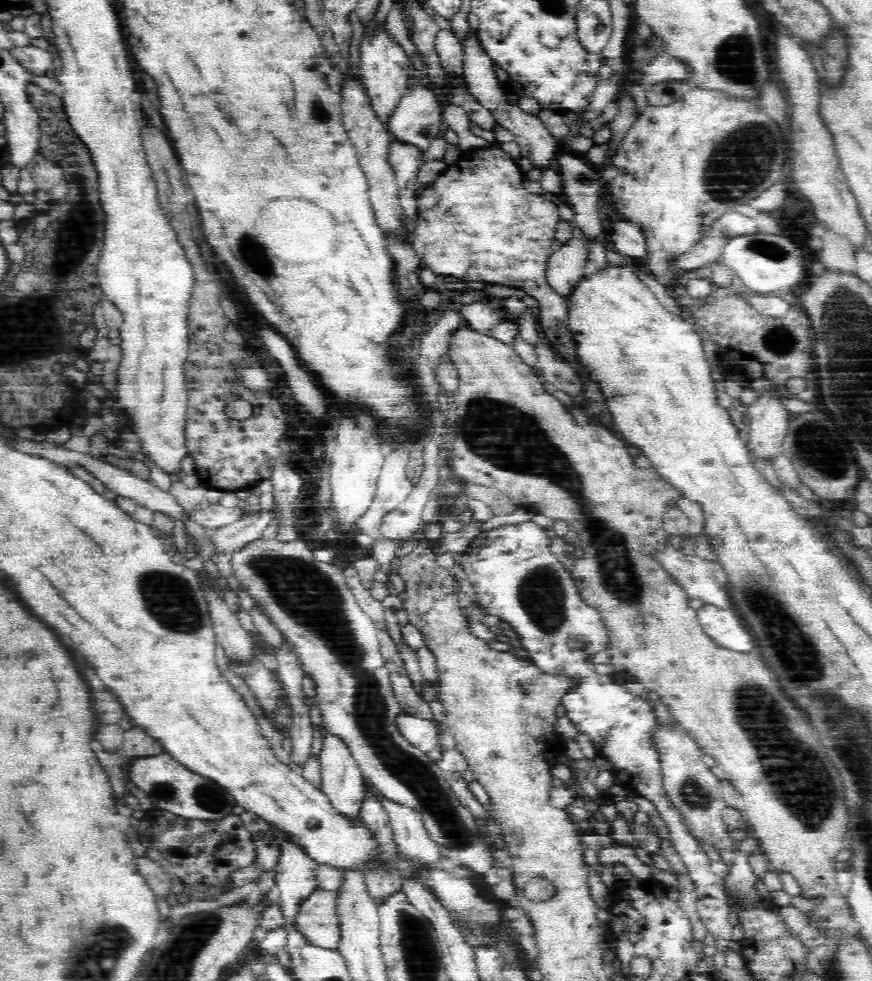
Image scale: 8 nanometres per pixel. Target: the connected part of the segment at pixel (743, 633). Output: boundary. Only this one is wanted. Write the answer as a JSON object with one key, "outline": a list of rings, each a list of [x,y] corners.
{"outline":[[[706,604],[697,609],[697,615],[706,634],[722,647],[748,652],[756,646],[754,636],[746,630],[742,618],[734,610]]]}

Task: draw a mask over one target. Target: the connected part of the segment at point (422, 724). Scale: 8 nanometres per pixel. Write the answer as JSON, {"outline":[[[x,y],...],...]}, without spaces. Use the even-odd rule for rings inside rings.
{"outline":[[[401,711],[396,718],[398,730],[422,752],[436,749],[438,731],[431,720]]]}

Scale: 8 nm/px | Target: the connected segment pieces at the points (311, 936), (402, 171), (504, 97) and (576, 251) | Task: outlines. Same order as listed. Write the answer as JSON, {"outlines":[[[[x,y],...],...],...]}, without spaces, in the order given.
{"outlines":[[[[318,888],[299,904],[292,916],[292,925],[308,942],[336,949],[341,936],[337,916],[336,889]]],[[[394,141],[390,147],[389,159],[395,170],[406,216],[417,218],[416,204],[421,185],[416,181],[416,174],[424,162],[423,153],[417,146]]],[[[479,30],[470,31],[462,41],[463,45],[463,66],[461,78],[465,84],[465,88],[474,98],[492,112],[496,122],[511,131],[515,141],[519,144],[521,154],[531,158],[536,164],[542,166],[542,170],[548,168],[549,160],[553,153],[557,150],[558,143],[556,138],[550,133],[550,130],[542,124],[540,118],[536,114],[524,112],[519,108],[513,95],[506,86],[502,86],[496,76],[496,61],[488,55],[488,51],[484,49],[482,41],[479,37]]],[[[572,237],[566,241],[548,259],[548,284],[556,292],[566,295],[574,288],[575,281],[582,276],[584,264],[589,260],[588,254],[588,250],[580,239]]]]}

